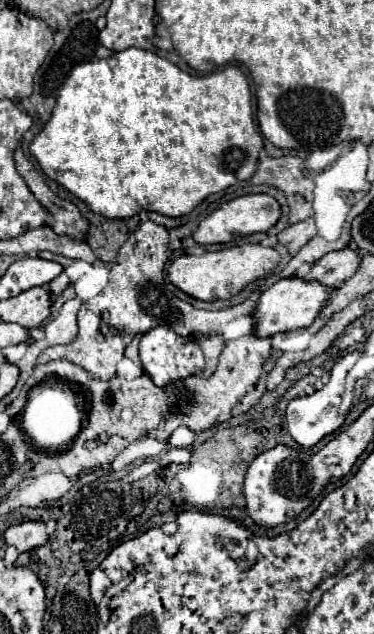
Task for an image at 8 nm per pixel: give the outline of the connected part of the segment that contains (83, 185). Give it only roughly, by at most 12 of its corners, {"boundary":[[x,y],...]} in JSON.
{"boundary":[[78,64],[30,144],[92,212],[192,212],[264,148],[238,66]]}

